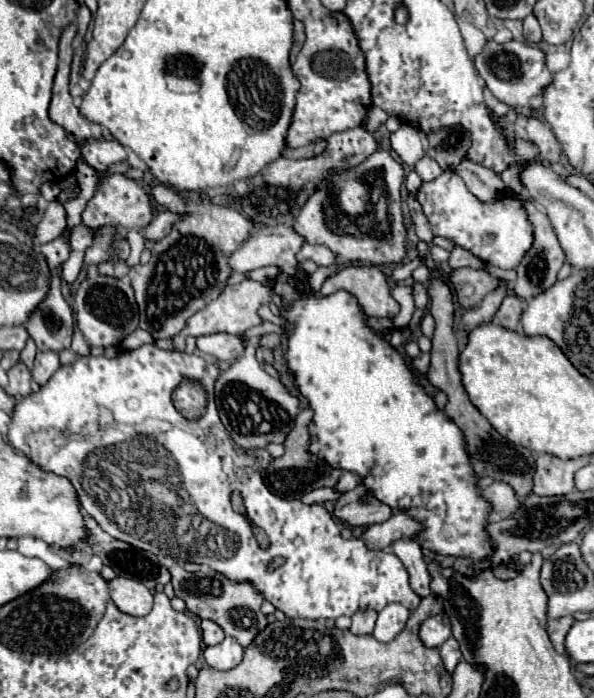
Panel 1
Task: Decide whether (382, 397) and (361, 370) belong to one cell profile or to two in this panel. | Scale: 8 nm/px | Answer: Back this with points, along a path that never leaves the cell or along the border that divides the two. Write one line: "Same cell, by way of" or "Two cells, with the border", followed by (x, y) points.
Same cell, by way of (366, 389)

